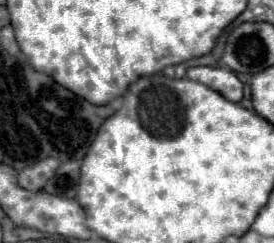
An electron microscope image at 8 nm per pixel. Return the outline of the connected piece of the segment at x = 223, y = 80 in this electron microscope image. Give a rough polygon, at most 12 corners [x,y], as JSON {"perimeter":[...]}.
{"perimeter":[[195,66],[187,78],[231,102],[241,102],[243,84],[227,68]]}

